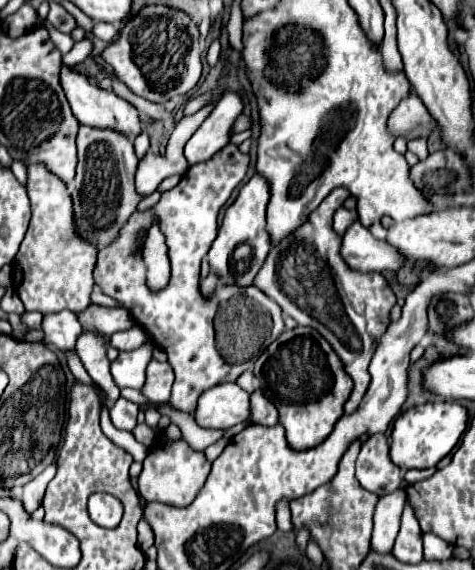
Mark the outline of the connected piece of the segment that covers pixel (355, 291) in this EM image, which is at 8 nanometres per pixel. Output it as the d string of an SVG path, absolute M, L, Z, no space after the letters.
M337 188L309 216L307 224L303 224L295 236L287 236L279 248L271 248L259 276L255 278L255 286L271 296L281 310L301 326L317 328L327 338L343 360L347 374L353 378L355 386L345 404L345 414L353 414L369 388L371 376L367 368L391 324L391 308L397 304L397 298L379 272L355 272L339 256L341 236L333 232L331 224L333 212L341 208L347 198L349 192Z

